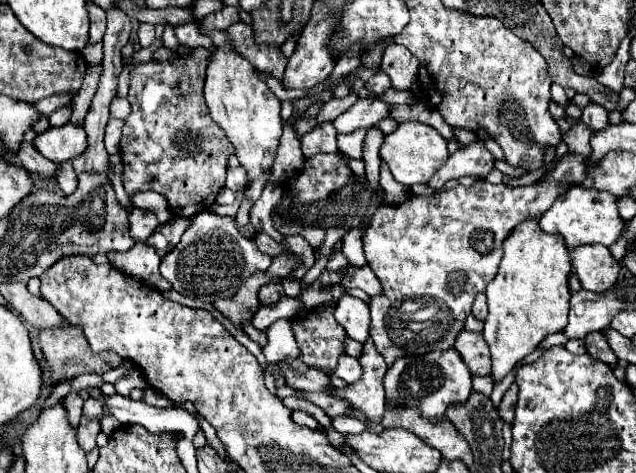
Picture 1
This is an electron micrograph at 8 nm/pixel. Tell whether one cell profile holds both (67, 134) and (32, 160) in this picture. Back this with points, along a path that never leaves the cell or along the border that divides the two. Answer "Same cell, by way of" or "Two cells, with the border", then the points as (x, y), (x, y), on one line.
Two cells, with the border (34, 142), (35, 148), (41, 154), (43, 154), (45, 158), (48, 158), (49, 160), (58, 163)

